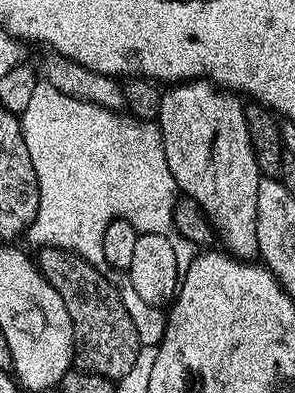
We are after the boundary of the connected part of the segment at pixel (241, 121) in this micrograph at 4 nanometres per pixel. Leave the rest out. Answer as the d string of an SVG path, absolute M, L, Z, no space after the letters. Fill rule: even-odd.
M179 82L170 85L162 93L156 121L161 127L167 168L171 168L171 176L175 176L178 191L184 197L195 200L195 204L199 204L201 211L209 217L209 223L213 226L219 242L222 242L220 245L228 253L242 260L256 259L259 254L256 238L256 201L263 175L255 160L242 99L236 93L222 90L212 82Z

